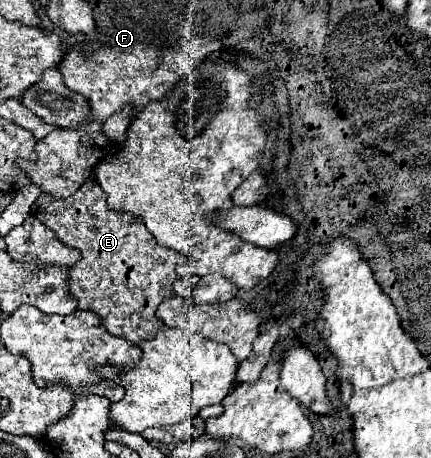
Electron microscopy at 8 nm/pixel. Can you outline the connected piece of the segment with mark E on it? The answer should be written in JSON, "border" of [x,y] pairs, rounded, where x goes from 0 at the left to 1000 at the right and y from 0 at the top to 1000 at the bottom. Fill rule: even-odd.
{"border":[[[216,391],[197,395],[155,434],[123,434],[95,421],[86,439],[72,448],[72,469],[90,478],[100,491],[109,491],[142,531],[188,552],[188,570],[160,583],[155,600],[160,644],[183,657],[183,675],[220,683],[230,692],[230,705],[258,731],[290,736],[304,753],[323,753],[364,731],[374,701],[360,692],[360,675],[397,648],[397,618],[411,609],[411,579],[429,570],[420,552],[364,535],[360,517],[332,491],[327,474],[313,474],[304,465],[258,465],[258,456],[248,456],[248,426],[239,421],[239,413],[230,413],[230,404]]]}

